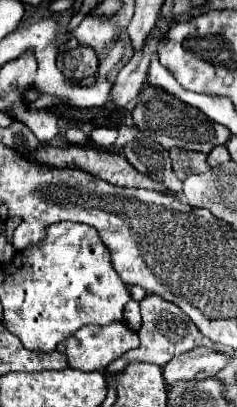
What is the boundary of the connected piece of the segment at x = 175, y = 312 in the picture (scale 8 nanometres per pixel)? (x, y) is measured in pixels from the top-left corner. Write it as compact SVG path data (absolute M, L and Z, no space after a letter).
M147 295L141 303L141 317L143 317L143 325L139 329L139 339L141 339L141 345L137 349L131 349L127 351L125 355L121 355L119 359L115 359L107 369L105 373L119 373L123 371L129 363L133 361L143 361L143 363L155 363L155 365L165 365L169 359L185 353L185 351L191 351L195 347L211 347L211 349L217 349L217 345L213 341L209 341L199 329L197 325L189 319L189 315L185 315L183 311L179 311L179 307L175 303L169 303L157 295Z

